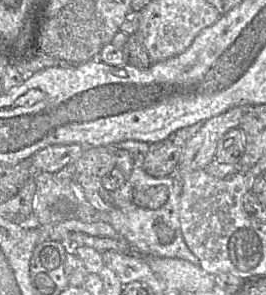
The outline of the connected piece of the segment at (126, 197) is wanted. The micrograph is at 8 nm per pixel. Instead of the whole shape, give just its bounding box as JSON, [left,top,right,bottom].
[95,140,199,265]

